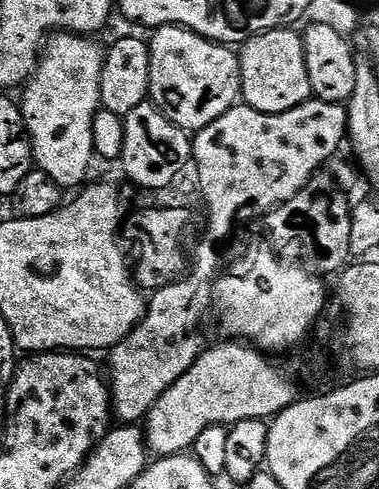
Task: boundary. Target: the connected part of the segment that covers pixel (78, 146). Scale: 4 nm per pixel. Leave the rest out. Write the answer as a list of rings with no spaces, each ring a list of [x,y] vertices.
[[[69,31],[51,34],[38,57],[38,66],[21,92],[22,124],[30,137],[33,166],[48,173],[63,189],[81,188],[87,182],[90,162],[96,159],[92,121],[102,105],[100,73],[104,51],[94,41]]]

